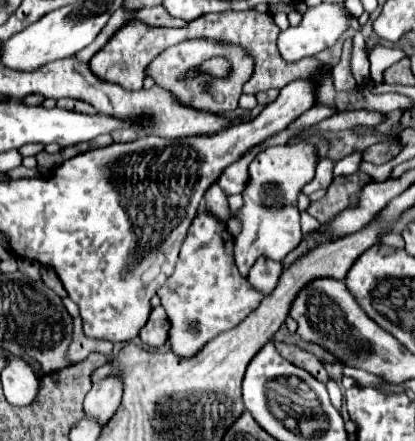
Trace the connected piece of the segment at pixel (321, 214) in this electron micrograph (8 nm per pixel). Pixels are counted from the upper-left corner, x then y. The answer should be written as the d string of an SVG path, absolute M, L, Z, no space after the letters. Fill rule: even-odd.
M355 172L351 176L335 176L327 194L323 198L315 200L307 208L307 212L313 218L317 218L321 224L325 224L325 222L329 222L329 218L333 218L335 214L345 210L349 206L349 198L353 194L357 194L369 182L371 182L371 178L365 172Z

